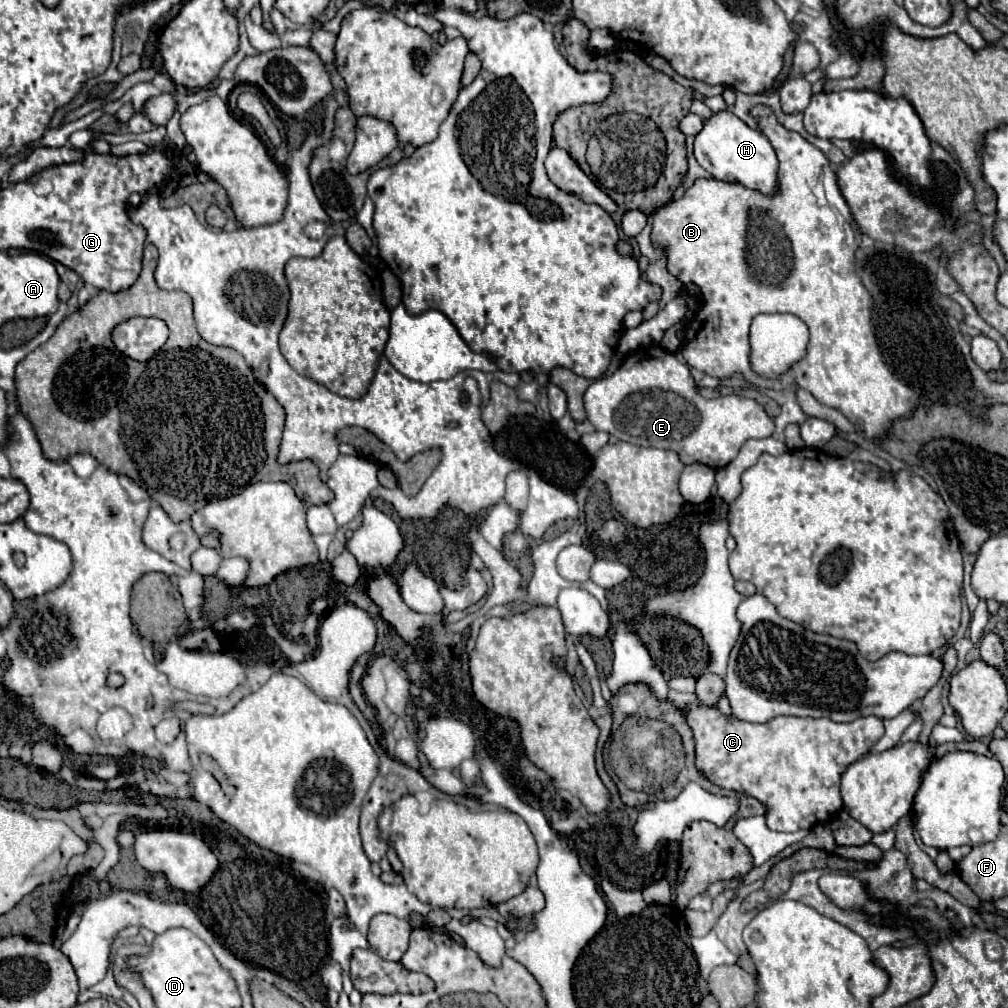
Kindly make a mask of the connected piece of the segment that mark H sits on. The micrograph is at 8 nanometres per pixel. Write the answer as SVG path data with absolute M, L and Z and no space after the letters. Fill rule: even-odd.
M718 112L704 122L704 130L696 136L694 142L694 156L698 164L708 170L716 180L740 182L750 190L762 192L764 196L774 196L780 190L778 158L770 140L762 132L748 128L732 112Z

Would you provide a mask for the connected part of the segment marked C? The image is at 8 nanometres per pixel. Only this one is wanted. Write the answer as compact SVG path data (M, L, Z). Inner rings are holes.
M692 706L686 720L696 740L696 768L716 786L744 792L768 806L766 818L770 830L800 830L816 822L828 822L842 810L840 778L844 770L866 756L870 748L884 736L884 724L878 716L858 718L850 724L834 724L832 720L778 716L766 724L742 722L734 716L726 718L718 708Z

